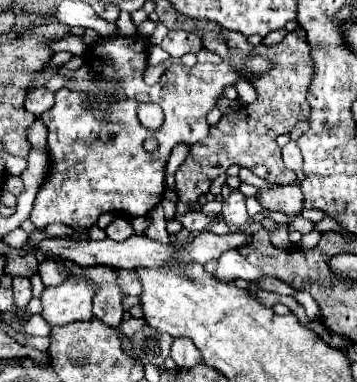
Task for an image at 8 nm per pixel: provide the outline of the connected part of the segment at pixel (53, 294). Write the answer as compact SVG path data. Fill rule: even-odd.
M69 278L67 282L45 288L41 294L41 316L45 322L53 326L67 326L69 322L93 318L91 314L91 298L93 286L81 278Z

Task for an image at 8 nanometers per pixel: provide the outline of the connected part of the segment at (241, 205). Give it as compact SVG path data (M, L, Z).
M233 190L227 200L223 200L223 210L221 210L221 220L227 222L233 230L241 228L243 224L249 222L249 214L245 208L245 196L239 190Z

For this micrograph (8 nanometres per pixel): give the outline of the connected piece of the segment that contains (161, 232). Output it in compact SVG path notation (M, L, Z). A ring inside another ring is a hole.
M160 203L150 212L150 217L153 224L147 228L145 236L151 240L157 240L157 242L169 242L171 236L165 230L167 222L163 218L163 208Z

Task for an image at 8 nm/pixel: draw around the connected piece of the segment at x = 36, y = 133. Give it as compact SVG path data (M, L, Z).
M37 118L29 126L29 142L31 142L33 148L45 150L45 144L47 144L47 126L41 122L41 118Z

